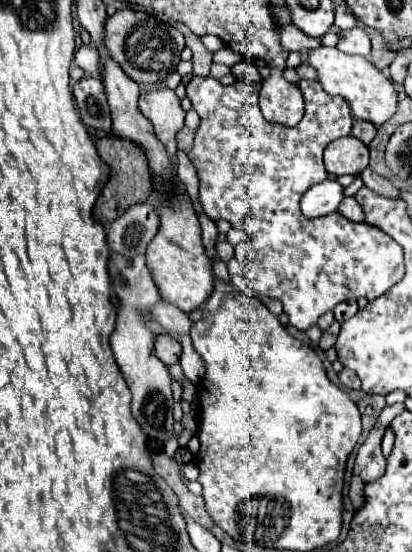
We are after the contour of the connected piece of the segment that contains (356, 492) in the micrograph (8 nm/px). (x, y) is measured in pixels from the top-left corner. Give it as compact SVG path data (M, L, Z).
M352 477L352 483L350 483L350 499L352 505L356 507L356 509L360 509L364 503L363 489L364 485L360 483L360 479Z

